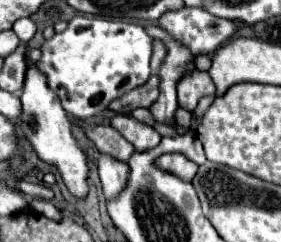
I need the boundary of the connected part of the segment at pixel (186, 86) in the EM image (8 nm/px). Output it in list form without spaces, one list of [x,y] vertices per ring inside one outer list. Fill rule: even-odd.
[[[194,69],[192,73],[188,73],[180,79],[180,83],[178,83],[178,105],[182,109],[194,111],[196,103],[206,95],[216,95],[216,87],[214,87],[208,73],[200,73]]]

